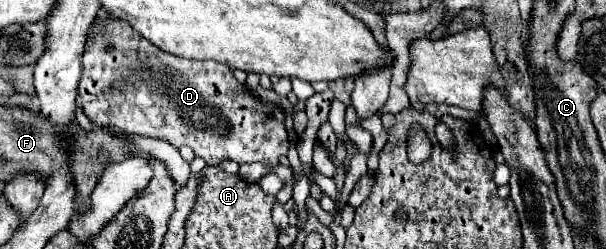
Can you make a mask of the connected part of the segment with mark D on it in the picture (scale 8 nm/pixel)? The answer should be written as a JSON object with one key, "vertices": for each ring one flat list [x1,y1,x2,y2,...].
{"vertices":[[106,20,94,26,86,40,86,50,82,54,82,78,78,84,78,108,90,118,92,124,112,126,120,132,142,134,148,138,162,138,180,146,190,146,196,156,202,156,206,164,220,164,222,160,260,162,266,168,278,164,278,158,288,154,290,138,284,124,284,110,276,104,262,102,244,84,240,84,226,64,216,64,212,60,184,60,156,48,152,42,144,40,134,28,124,20]]}

